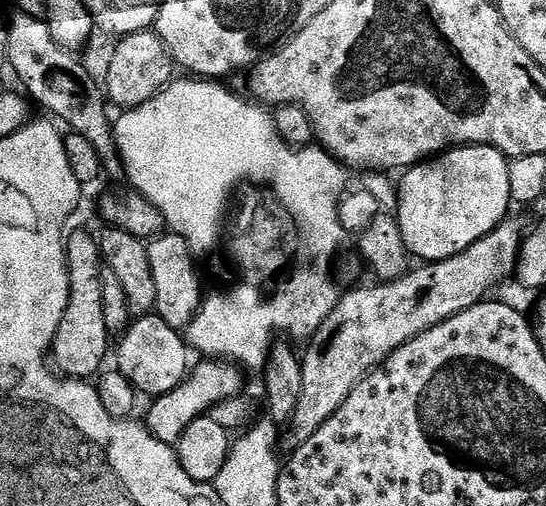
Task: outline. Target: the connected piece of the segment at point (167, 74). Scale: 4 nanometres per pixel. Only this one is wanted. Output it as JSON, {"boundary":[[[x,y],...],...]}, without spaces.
{"boundary":[[[148,29],[138,31],[132,35],[124,35],[118,40],[119,43],[111,51],[111,60],[107,63],[107,91],[105,87],[105,95],[112,104],[113,102],[119,106],[119,109],[130,109],[145,105],[152,97],[154,97],[164,86],[173,79],[173,60],[171,54],[167,51],[167,47],[161,41],[161,37],[155,34],[154,30]]]}

